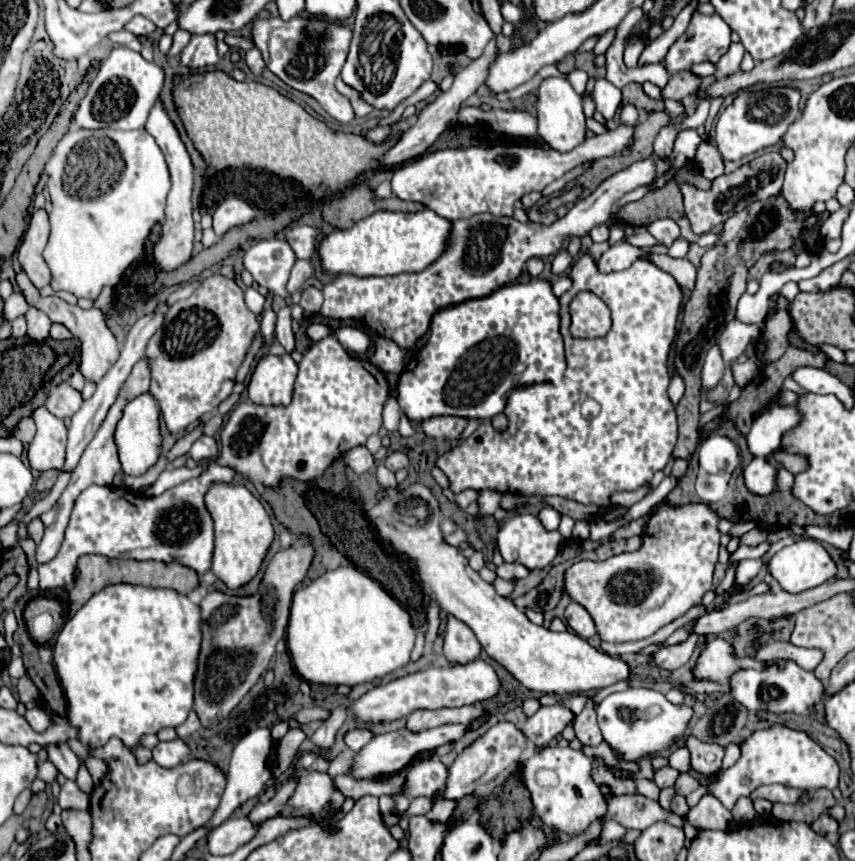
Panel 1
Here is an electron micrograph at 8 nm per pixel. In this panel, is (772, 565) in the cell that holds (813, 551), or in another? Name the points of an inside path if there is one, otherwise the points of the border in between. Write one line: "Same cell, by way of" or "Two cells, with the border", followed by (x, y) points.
Same cell, by way of (794, 565)

